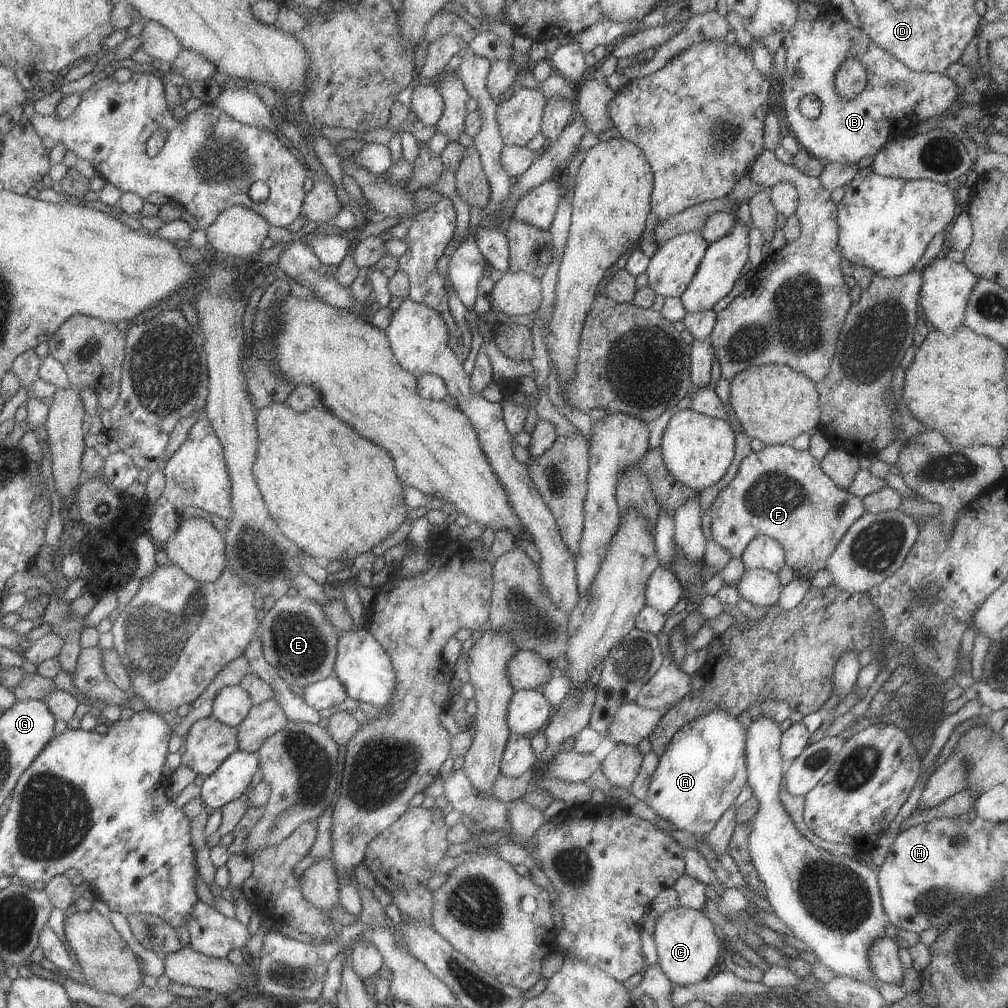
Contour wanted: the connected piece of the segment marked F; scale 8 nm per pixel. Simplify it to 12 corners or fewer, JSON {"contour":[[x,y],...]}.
{"contour":[[764,445],[713,498],[730,558],[757,535],[808,581],[866,512],[809,451]]}

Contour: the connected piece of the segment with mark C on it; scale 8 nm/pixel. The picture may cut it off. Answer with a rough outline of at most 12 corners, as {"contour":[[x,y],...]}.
{"contour":[[677,905],[652,932],[673,985],[703,980],[719,958],[713,923]]}

